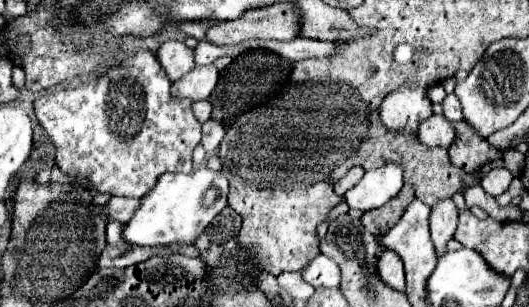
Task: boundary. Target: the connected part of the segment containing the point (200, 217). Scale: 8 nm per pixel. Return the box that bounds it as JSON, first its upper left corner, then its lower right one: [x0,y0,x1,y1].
[121,166,229,246]

